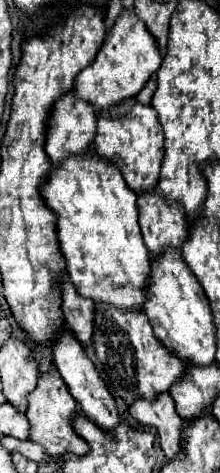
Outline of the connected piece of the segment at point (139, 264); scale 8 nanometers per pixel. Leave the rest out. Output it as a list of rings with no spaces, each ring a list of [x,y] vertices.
[[[88,149],[80,155],[68,155],[60,165],[52,167],[40,195],[46,207],[56,213],[60,253],[76,291],[82,297],[120,309],[142,307],[150,259],[138,225],[136,193],[128,189],[120,171],[112,163],[104,163],[94,149]]]

